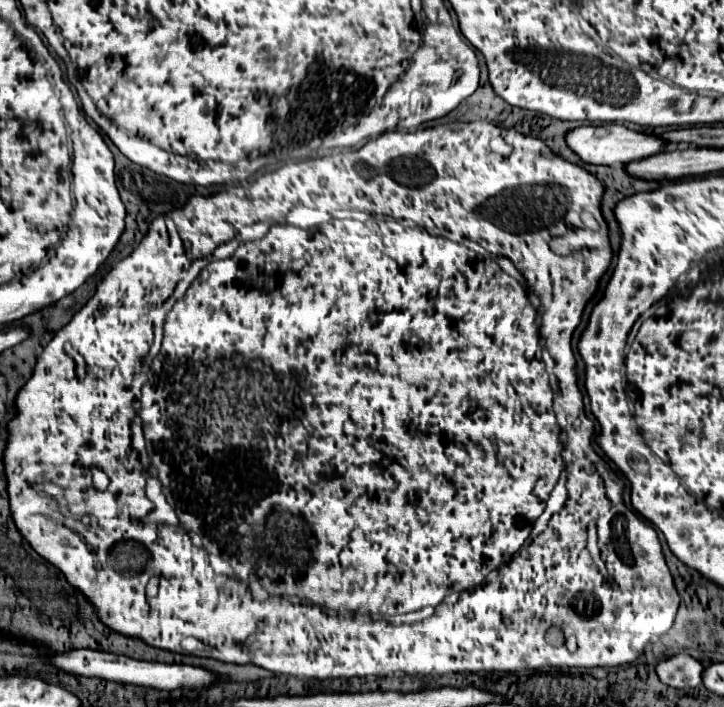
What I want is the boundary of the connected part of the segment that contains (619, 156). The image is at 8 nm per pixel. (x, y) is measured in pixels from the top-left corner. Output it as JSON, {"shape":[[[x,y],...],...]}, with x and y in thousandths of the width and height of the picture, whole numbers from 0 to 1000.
{"shape":[[[818,175],[801,178],[801,181],[787,184],[779,192],[779,198],[782,198],[785,209],[804,223],[804,229],[809,229],[809,232],[837,232],[837,235],[867,232],[867,229],[901,221],[920,207],[920,201],[914,201],[906,192],[884,190],[884,187],[867,184],[865,178],[856,178],[856,175],[831,175],[831,178],[823,178],[823,181]]]}

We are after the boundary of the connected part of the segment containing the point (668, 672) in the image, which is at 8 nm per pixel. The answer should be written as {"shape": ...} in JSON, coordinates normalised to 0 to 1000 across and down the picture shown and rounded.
{"shape":[[[931,925],[906,942],[912,962],[928,973],[964,973],[970,967],[972,939],[953,925]]]}

